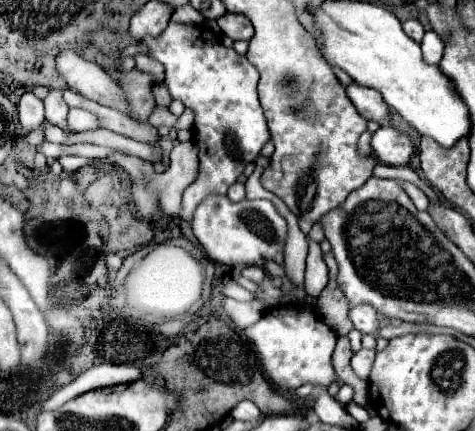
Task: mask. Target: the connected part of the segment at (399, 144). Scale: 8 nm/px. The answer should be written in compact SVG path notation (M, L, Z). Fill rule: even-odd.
M392 126L378 128L370 140L370 146L374 150L374 156L382 164L390 164L390 166L406 164L414 152L410 138Z

